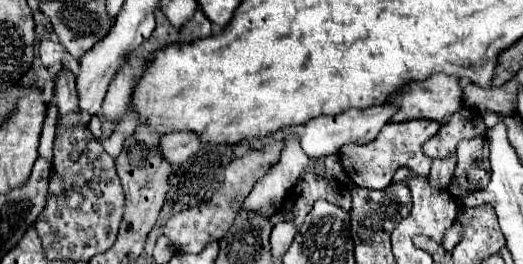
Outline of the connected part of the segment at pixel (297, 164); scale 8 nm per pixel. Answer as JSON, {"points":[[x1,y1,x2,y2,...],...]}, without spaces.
{"points":[[292,134,292,138,286,142,286,148,282,150,282,156,276,166,270,168,266,178,262,178,254,190,244,200,246,210,250,212,262,212,264,216,274,214,274,206,282,204,286,192,294,186,298,176,308,166,310,158,302,152,298,134]]}

